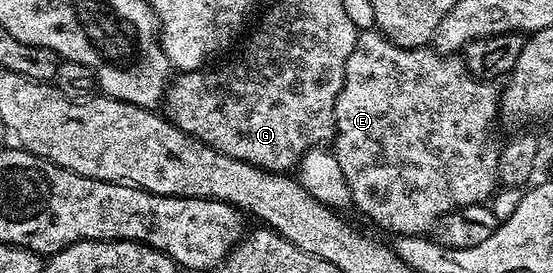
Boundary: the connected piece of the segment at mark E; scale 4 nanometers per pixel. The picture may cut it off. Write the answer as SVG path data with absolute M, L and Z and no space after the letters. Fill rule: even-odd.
M375 28L357 33L354 52L350 52L350 60L346 60L344 65L342 92L336 101L336 136L334 139L334 153L352 193L351 205L355 209L360 209L374 225L381 226L384 230L393 230L393 235L418 234L424 236L450 211L459 210L462 206L479 206L487 203L498 189L498 162L502 147L500 142L496 143L496 138L492 135L492 125L497 125L500 113L500 95L497 87L492 86L495 85L491 81L473 76L466 68L463 57L442 54L432 48L411 50L394 44Z

